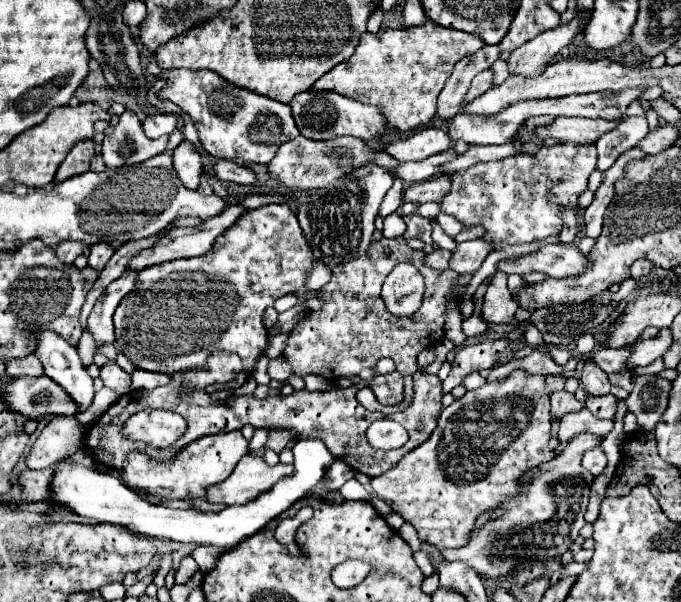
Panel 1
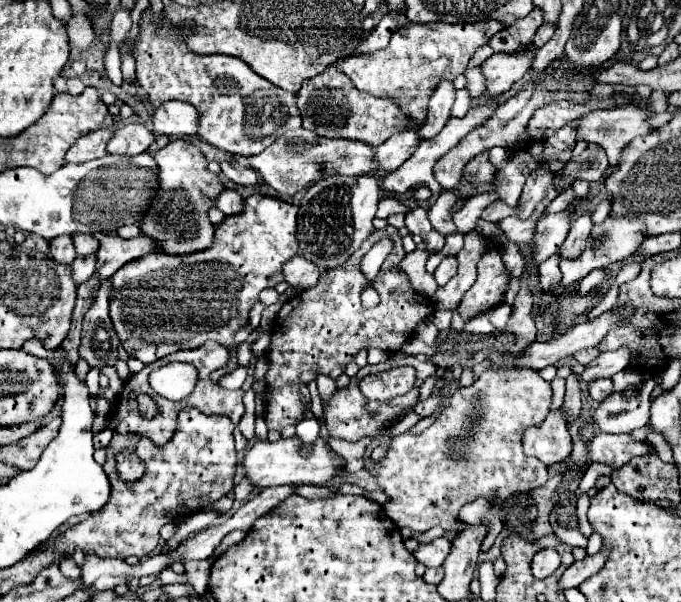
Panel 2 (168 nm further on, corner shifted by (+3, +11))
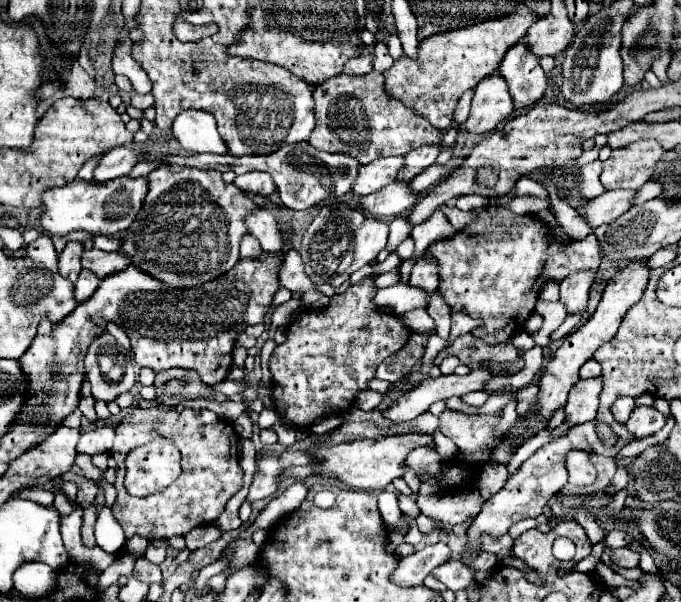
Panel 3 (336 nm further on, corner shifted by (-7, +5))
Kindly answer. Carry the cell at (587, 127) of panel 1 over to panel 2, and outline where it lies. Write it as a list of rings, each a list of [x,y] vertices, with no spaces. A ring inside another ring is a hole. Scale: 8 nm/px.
[[[617,105],[613,109],[597,109],[579,117],[577,121],[577,141],[597,143],[607,151],[609,165],[619,163],[621,149],[639,135],[647,135],[653,127],[645,121],[645,113],[635,105]]]

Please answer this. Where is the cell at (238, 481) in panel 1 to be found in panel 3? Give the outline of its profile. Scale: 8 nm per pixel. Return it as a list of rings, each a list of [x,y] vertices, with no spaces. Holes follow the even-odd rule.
[[[403,435],[403,437],[377,437],[377,439],[357,439],[353,443],[341,443],[341,445],[333,445],[333,447],[319,447],[319,451],[315,453],[315,457],[319,457],[319,463],[313,463],[315,469],[321,471],[321,477],[331,479],[331,481],[341,481],[351,489],[359,489],[359,491],[381,491],[385,489],[393,479],[403,477],[403,467],[407,461],[407,455],[417,449],[417,447],[435,447],[435,441],[431,435]]]

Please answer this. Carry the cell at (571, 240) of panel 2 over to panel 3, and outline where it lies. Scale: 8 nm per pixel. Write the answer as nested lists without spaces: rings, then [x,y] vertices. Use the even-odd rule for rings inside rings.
[[[577,271],[561,281],[559,285],[559,303],[565,305],[567,315],[583,313],[589,299],[589,287],[595,279],[591,271]]]

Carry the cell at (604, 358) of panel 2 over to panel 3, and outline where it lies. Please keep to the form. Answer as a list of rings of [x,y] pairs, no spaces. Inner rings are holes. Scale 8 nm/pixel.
[[[601,377],[577,381],[575,387],[571,387],[567,405],[563,407],[565,423],[569,427],[575,427],[575,425],[581,425],[581,423],[595,419],[599,391],[601,391]]]

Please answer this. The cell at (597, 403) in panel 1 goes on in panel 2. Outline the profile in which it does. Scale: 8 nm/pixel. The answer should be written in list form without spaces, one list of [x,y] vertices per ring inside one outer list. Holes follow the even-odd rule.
[[[649,379],[643,385],[643,391],[635,397],[625,397],[621,393],[611,393],[593,413],[593,423],[607,433],[631,433],[649,423],[649,405],[651,391],[655,381]]]

